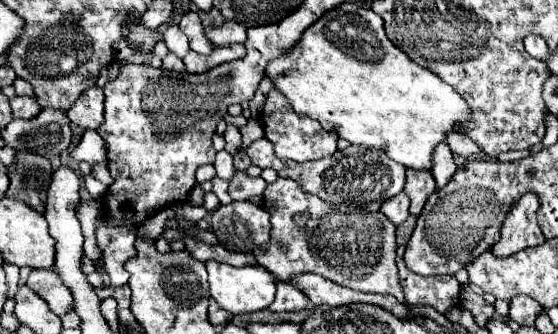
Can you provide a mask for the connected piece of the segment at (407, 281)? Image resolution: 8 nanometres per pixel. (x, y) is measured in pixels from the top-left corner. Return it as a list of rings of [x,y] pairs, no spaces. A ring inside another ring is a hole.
[[[401,258],[397,260],[397,268],[407,304],[431,306],[441,314],[459,304],[461,286],[455,276],[419,276],[411,272]]]

